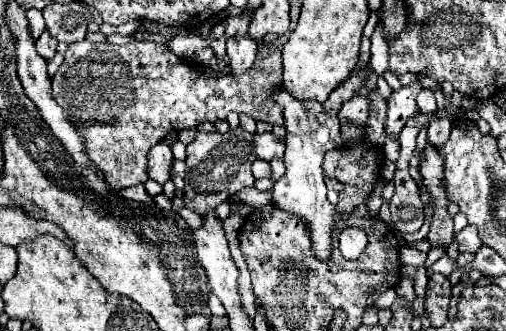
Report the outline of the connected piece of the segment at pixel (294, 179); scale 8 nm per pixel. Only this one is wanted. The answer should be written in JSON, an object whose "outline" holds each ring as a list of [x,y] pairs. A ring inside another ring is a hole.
{"outline":[[[357,65],[347,77],[347,81],[343,81],[337,89],[331,91],[331,117],[325,111],[325,107],[317,101],[299,101],[283,85],[277,85],[273,89],[273,101],[283,109],[283,119],[285,119],[285,129],[287,129],[287,137],[285,137],[287,151],[283,159],[285,175],[273,187],[273,201],[281,211],[293,213],[307,223],[307,231],[311,237],[311,251],[319,261],[331,259],[331,253],[333,253],[331,233],[335,229],[335,219],[343,217],[337,213],[335,205],[327,201],[327,189],[325,189],[325,181],[321,173],[323,155],[329,149],[343,145],[343,139],[339,139],[339,119],[335,119],[335,115],[341,103],[349,101],[355,95],[355,91],[359,91],[361,85],[369,79],[371,73],[373,73],[371,65]]]}

